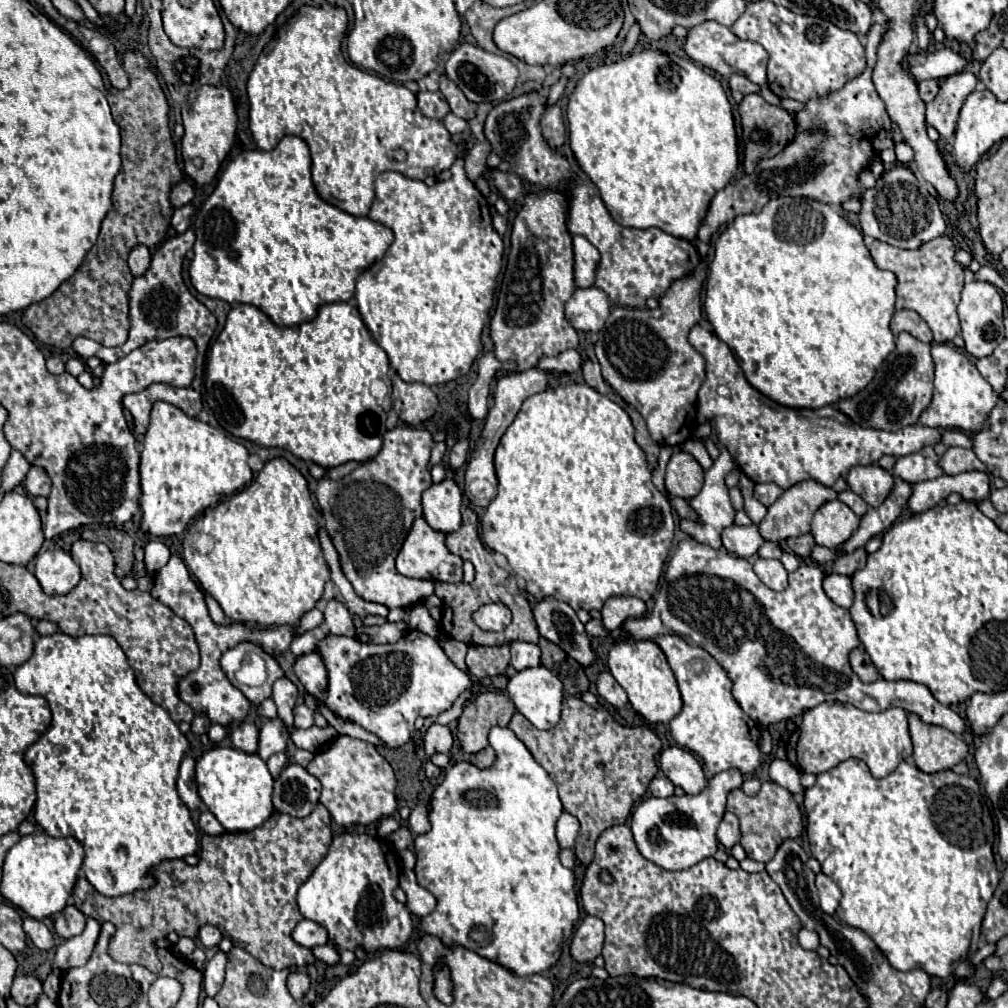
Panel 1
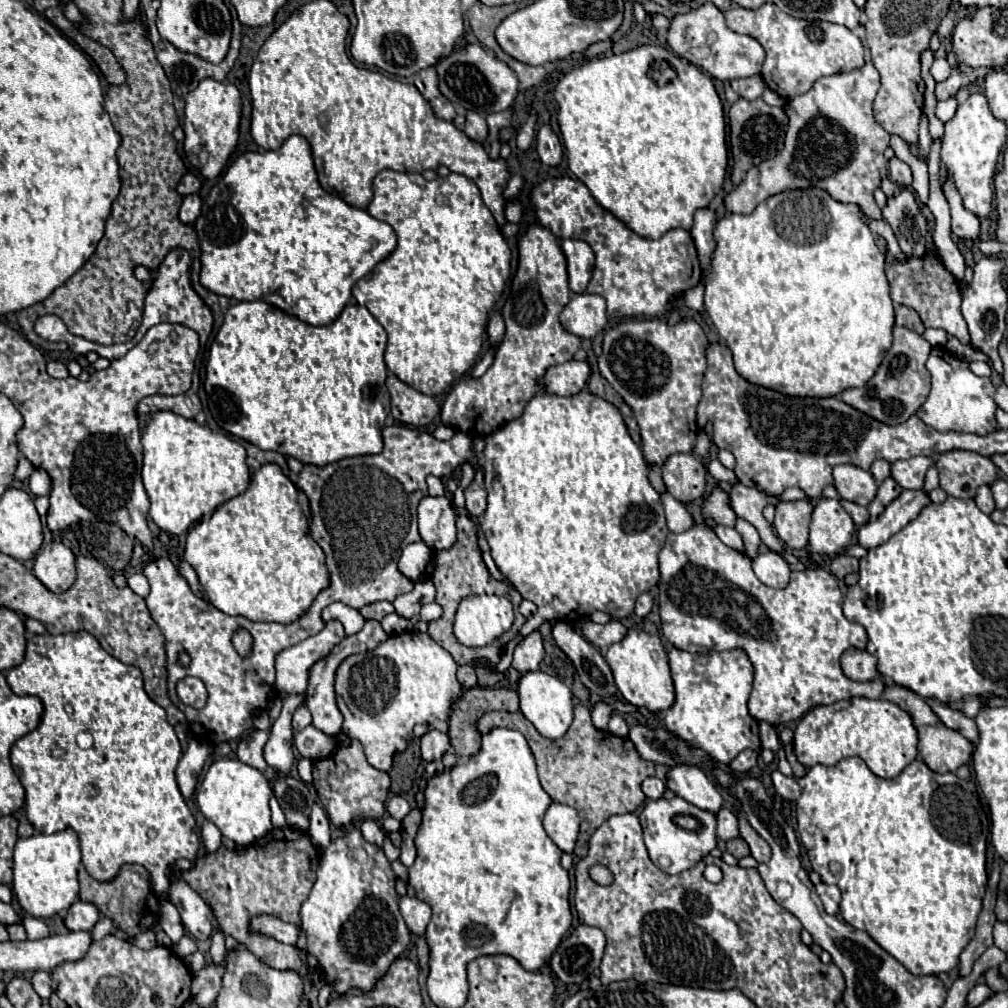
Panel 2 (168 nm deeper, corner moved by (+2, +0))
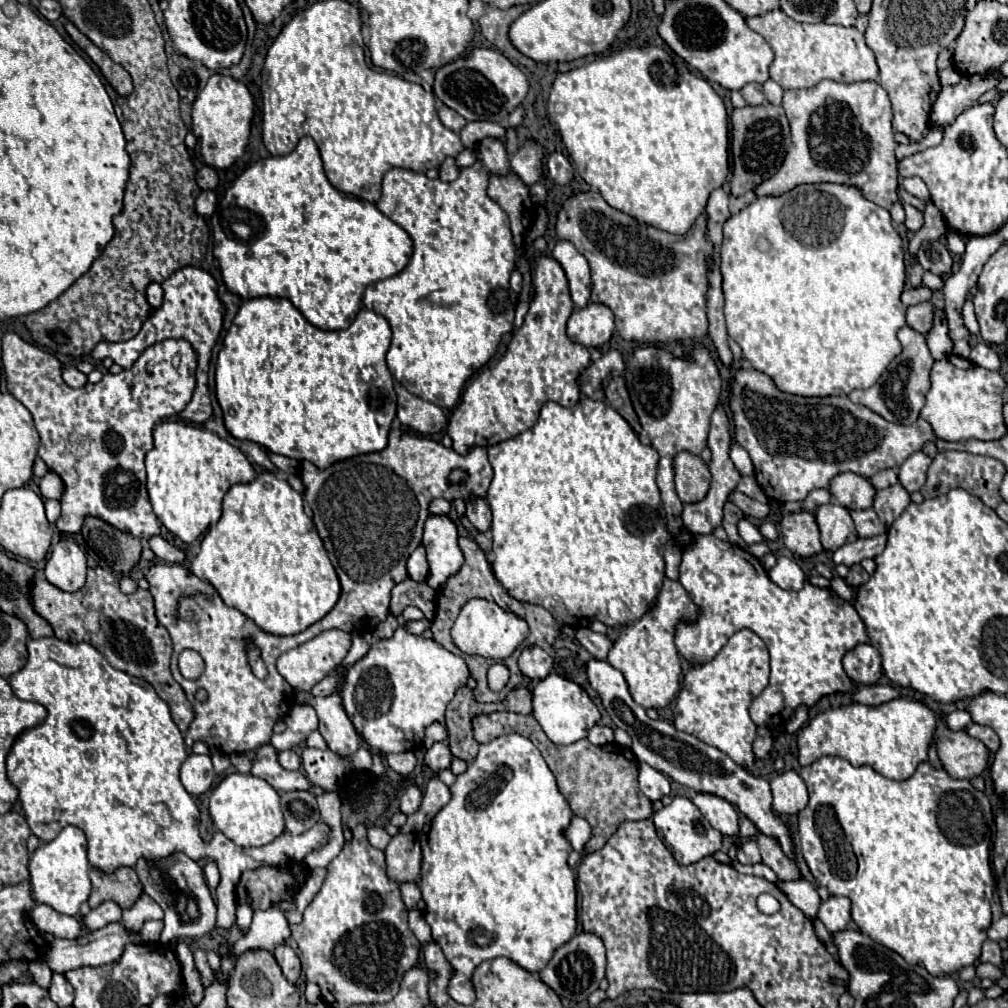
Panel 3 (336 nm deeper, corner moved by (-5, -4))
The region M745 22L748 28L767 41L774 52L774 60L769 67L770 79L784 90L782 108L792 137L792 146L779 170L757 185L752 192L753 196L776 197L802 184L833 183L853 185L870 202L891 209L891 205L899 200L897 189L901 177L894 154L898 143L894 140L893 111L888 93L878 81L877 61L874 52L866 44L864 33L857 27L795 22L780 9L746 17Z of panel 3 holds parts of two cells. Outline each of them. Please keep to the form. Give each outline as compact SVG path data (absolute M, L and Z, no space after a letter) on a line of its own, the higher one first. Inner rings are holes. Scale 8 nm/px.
M773 10L759 16L746 17L748 28L761 35L774 52L774 60L769 67L770 79L783 90L814 88L821 80L834 82L859 82L864 80L878 81L879 68L874 52L867 46L864 33L857 27L846 27L837 24L806 24L795 22L782 10Z
M821 80L814 88L809 89L790 89L785 90L782 98L782 108L784 108L791 132L792 146L787 151L787 155L783 159L779 170L776 174L773 174L771 178L765 180L761 184L757 185L752 192L756 197L776 197L789 192L789 190L796 188L796 186L802 184L820 184L820 183L833 183L842 185L853 185L854 188L858 188L864 198L874 204L878 204L881 208L891 209L891 205L899 200L898 198L898 186L899 179L901 179L898 173L898 160L895 158L894 151L898 148L898 143L894 140L894 128L892 128L893 111L891 109L891 103L889 101L888 93L885 88L881 86L879 81L864 80L859 82L834 82L833 80Z

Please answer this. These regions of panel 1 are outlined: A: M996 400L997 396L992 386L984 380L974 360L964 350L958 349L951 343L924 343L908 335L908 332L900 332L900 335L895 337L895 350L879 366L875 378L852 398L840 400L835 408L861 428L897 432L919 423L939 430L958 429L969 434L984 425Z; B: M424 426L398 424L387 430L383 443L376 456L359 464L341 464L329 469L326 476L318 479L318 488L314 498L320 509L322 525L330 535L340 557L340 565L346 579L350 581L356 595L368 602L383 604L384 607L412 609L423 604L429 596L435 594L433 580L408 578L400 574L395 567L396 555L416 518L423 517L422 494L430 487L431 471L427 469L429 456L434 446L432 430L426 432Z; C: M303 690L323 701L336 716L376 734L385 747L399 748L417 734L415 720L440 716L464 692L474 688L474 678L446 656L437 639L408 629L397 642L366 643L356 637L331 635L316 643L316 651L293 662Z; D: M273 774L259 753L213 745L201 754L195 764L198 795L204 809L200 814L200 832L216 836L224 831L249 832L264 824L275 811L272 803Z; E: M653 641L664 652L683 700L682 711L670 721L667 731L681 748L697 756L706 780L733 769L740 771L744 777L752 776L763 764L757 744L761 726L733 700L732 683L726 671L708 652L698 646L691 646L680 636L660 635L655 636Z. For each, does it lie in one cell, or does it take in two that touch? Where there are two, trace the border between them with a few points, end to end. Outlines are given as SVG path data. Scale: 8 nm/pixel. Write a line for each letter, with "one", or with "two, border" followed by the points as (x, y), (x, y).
A: two, border (931, 344), (930, 356), (934, 364), (932, 397), (927, 408), (919, 416), (919, 422)
B: one
C: two, border (315, 651), (326, 670), (326, 687), (323, 701)
D: two, border (204, 808), (215, 817), (225, 830)
E: one

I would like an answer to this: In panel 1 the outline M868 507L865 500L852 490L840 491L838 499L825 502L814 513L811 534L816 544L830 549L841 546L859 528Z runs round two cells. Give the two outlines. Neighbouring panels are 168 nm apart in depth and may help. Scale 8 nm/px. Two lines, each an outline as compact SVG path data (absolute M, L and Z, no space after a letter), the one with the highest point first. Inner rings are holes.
M849 489L840 491L838 493L838 499L840 499L841 502L844 502L846 506L849 506L852 512L859 517L864 516L869 507L861 496L858 496L858 494Z
M840 499L825 502L811 521L811 534L817 545L828 548L841 546L859 528L861 517Z

